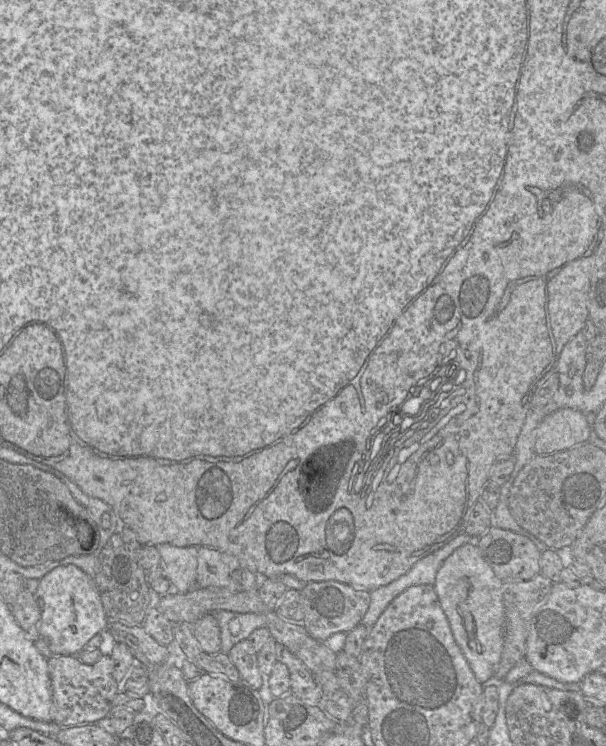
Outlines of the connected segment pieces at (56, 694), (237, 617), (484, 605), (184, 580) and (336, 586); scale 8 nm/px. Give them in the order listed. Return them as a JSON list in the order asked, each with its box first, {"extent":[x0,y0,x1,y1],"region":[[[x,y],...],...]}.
[{"extent":[48,653,121,726],"region":[[[103,653],[94,664],[85,664],[77,656],[61,655],[48,659],[51,679],[51,718],[61,726],[75,726],[82,723],[98,723],[107,718],[112,700],[121,690],[114,679],[114,662],[108,653]]]},{"extent":[213,610,266,654],"region":[[[220,610],[213,613],[220,627],[221,650],[227,654],[239,641],[257,628],[266,626],[263,615]]]},{"extent":[433,543,504,687],"region":[[[467,543],[457,548],[443,562],[436,574],[433,585],[457,644],[467,659],[476,679],[484,686],[496,685],[499,687],[502,682],[502,680],[494,678],[494,667],[500,661],[504,644],[503,583],[482,556],[478,545]]]},{"extent":[155,543,198,593],"region":[[[167,543],[155,546],[161,556],[161,565],[172,584],[172,590],[186,593],[196,587],[198,548],[177,547]]]},{"extent":[300,580,370,642],"region":[[[335,580],[308,581],[300,593],[304,612],[302,624],[309,636],[322,642],[335,633],[348,633],[359,625],[370,603],[370,592]]]}]

